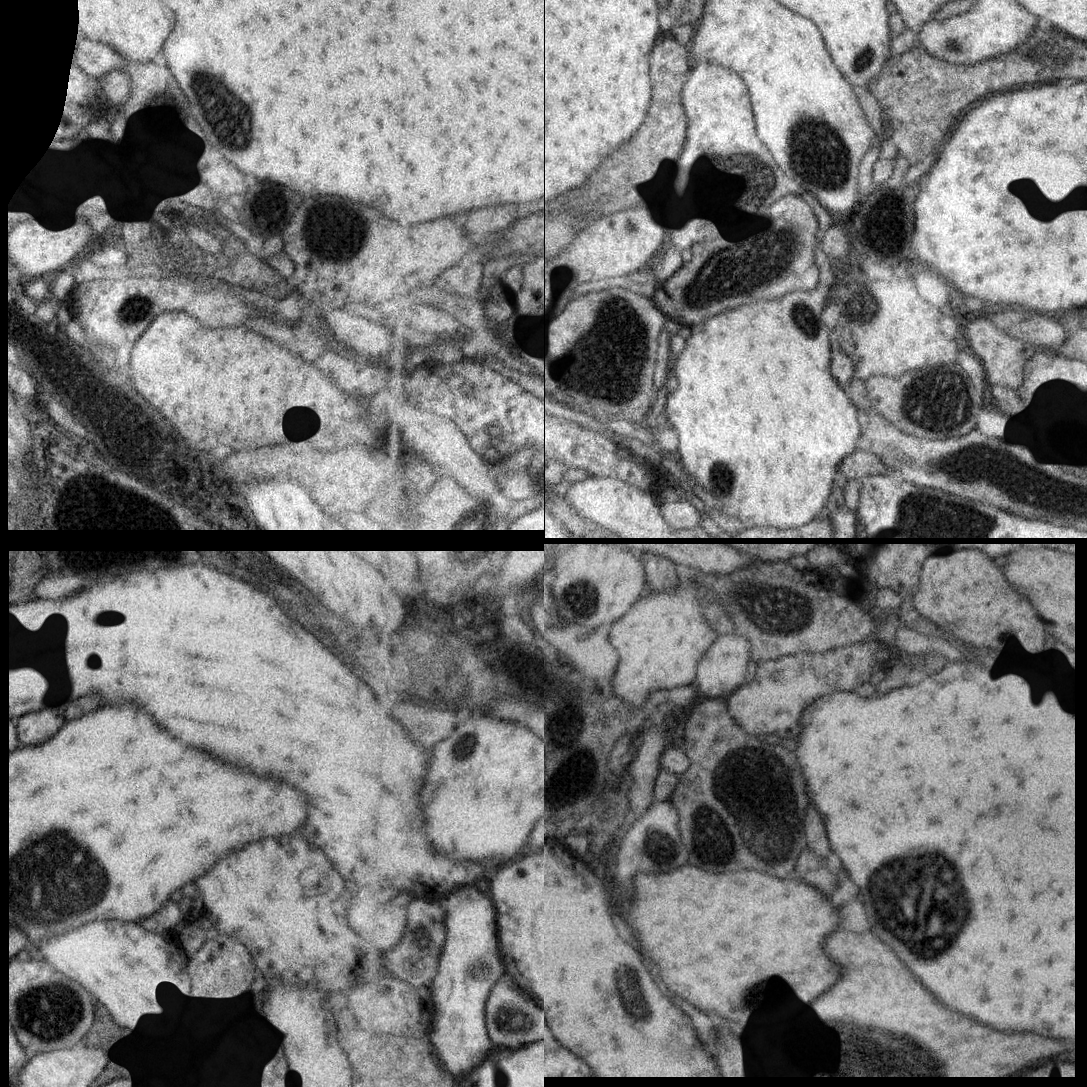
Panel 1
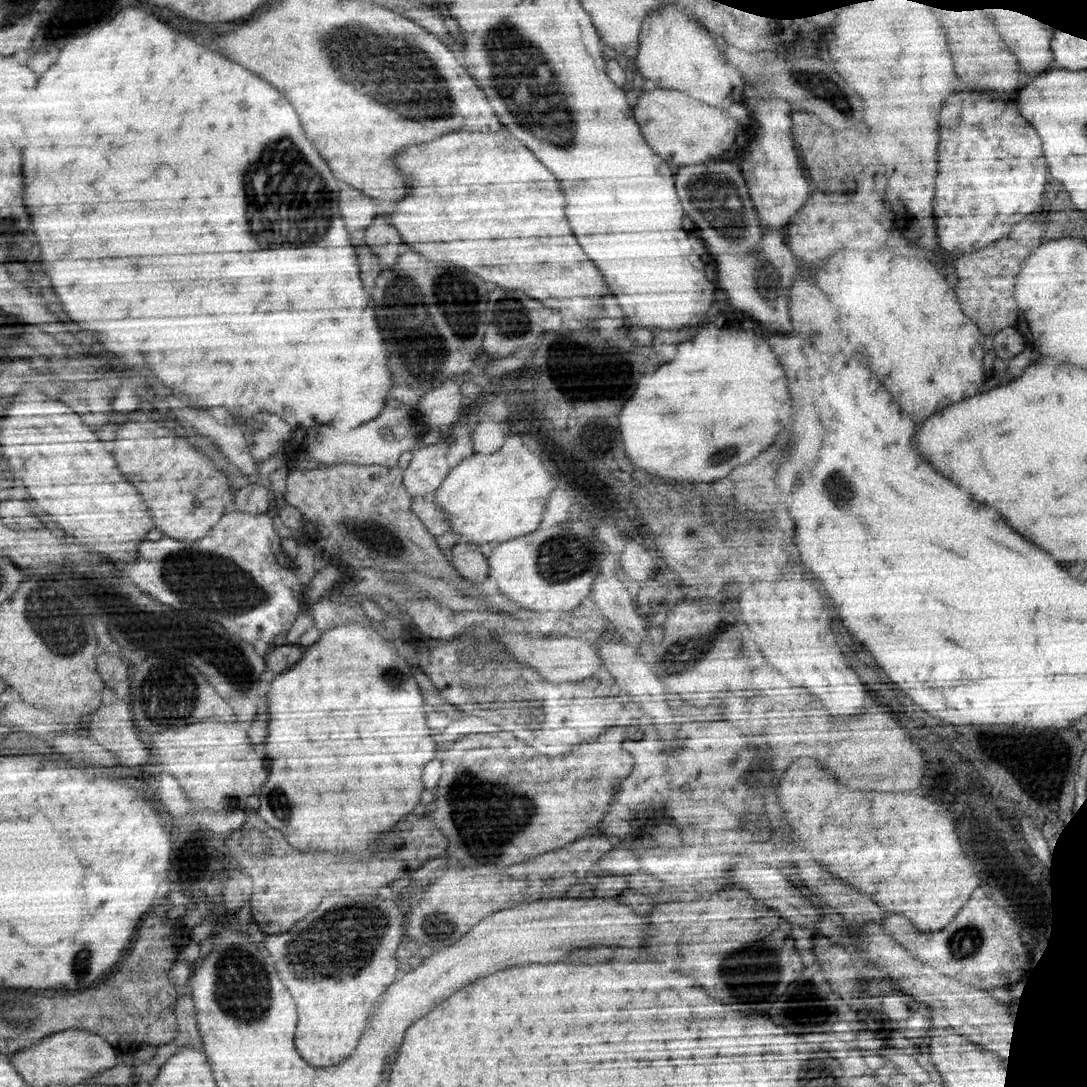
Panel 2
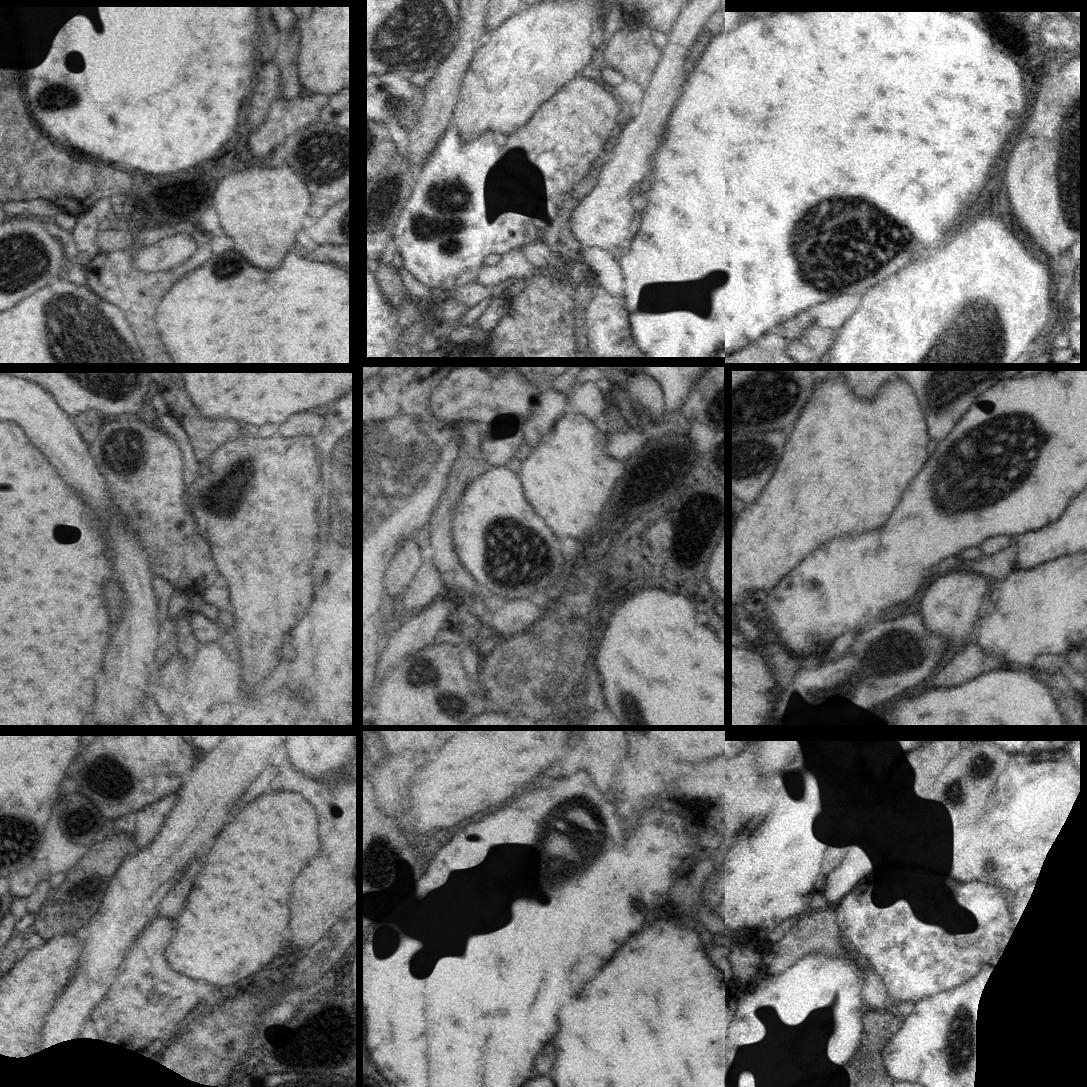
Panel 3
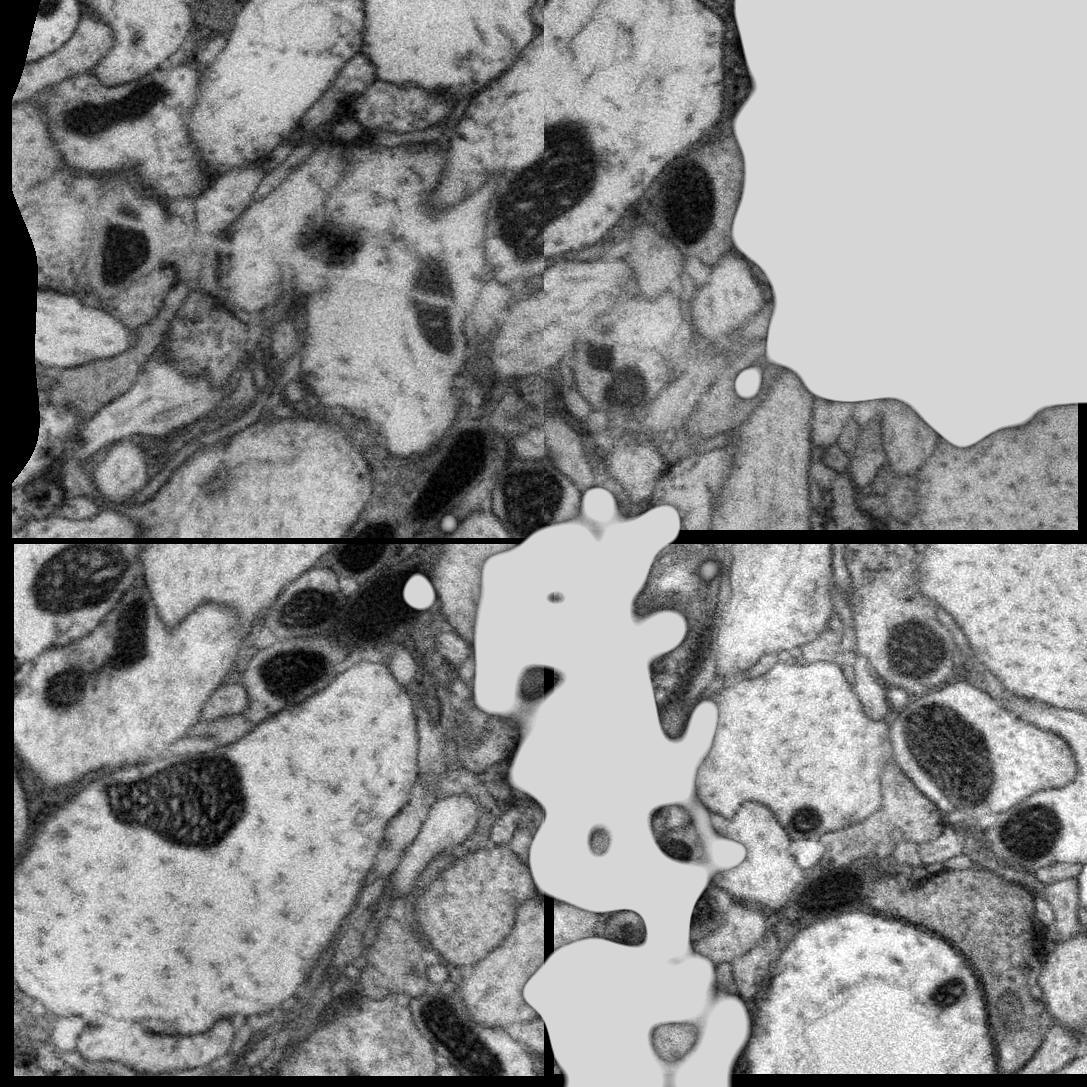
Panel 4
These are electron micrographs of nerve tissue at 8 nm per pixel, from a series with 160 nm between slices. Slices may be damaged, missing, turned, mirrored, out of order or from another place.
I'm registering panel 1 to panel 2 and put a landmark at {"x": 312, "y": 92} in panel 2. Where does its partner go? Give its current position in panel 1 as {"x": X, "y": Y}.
{"x": 906, "y": 1022}

